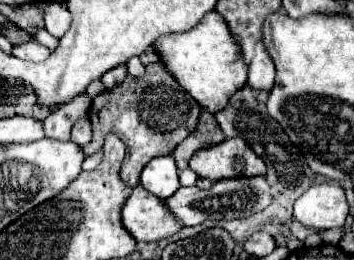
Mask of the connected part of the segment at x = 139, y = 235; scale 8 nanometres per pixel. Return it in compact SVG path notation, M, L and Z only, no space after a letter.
M135 186L123 206L123 224L137 242L155 242L177 234L183 224L165 206L165 202L149 194L143 186Z

